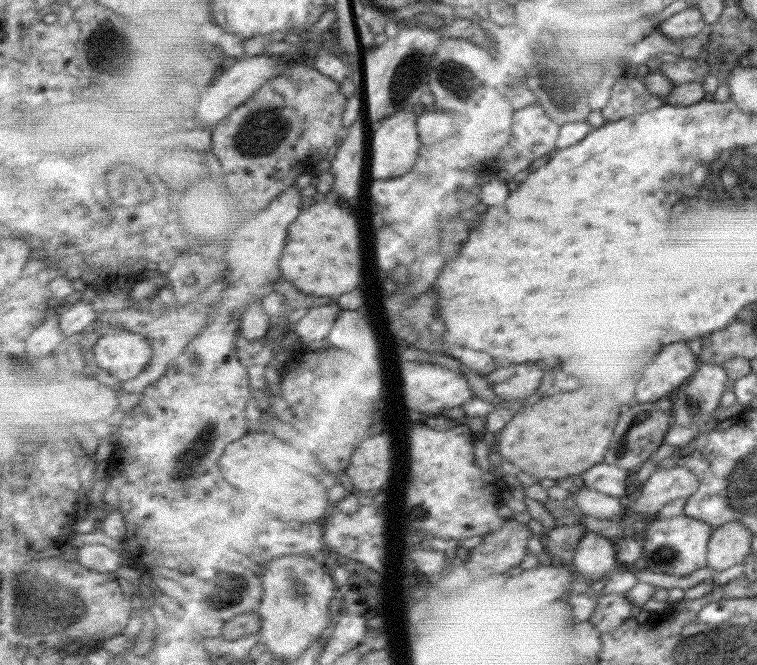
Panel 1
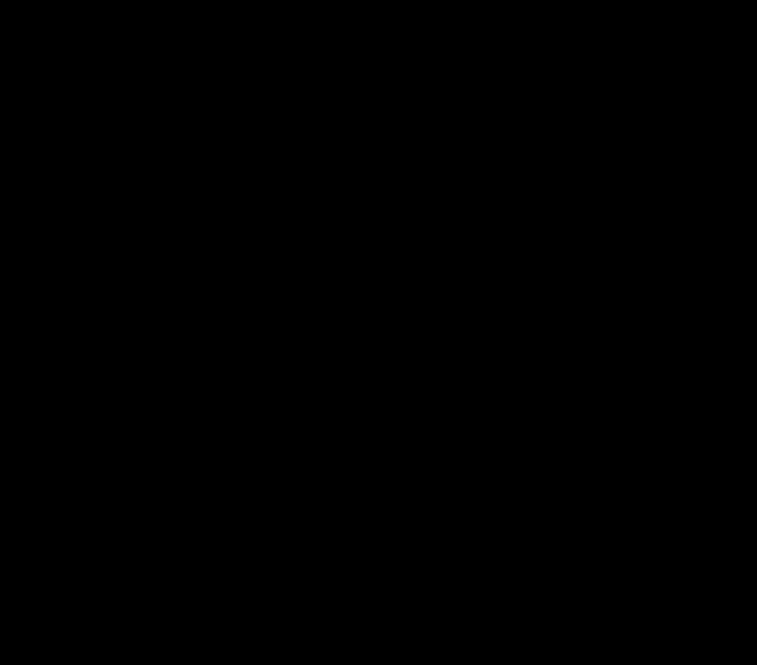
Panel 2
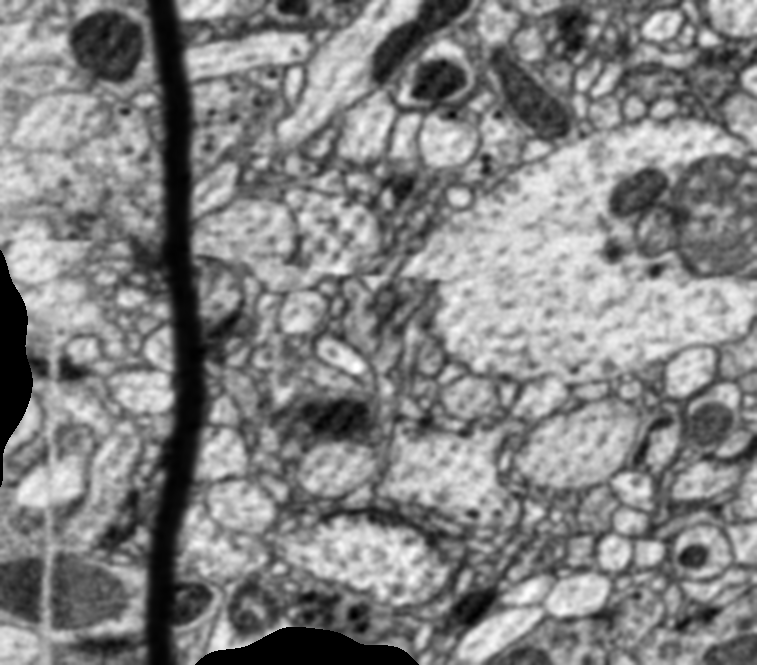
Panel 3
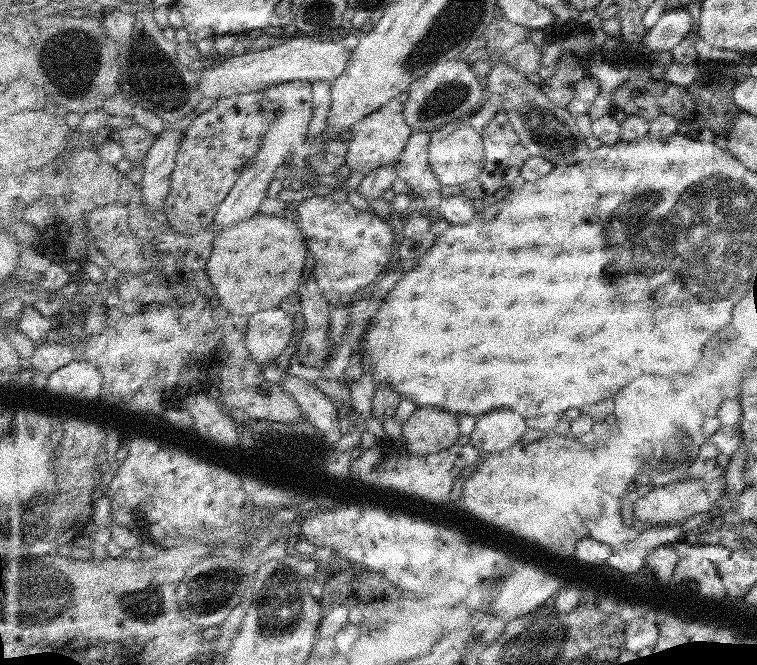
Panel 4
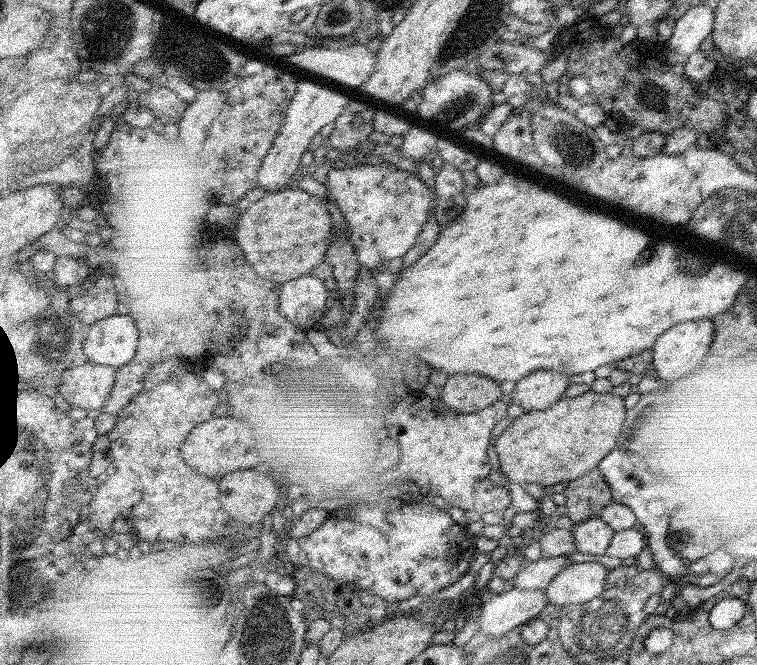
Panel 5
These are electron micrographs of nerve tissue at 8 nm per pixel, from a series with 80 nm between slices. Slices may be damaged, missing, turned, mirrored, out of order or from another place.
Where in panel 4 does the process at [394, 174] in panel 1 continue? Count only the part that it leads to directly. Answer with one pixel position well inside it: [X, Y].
[377, 142]

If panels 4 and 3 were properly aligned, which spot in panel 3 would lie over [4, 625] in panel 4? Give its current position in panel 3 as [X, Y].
[37, 624]

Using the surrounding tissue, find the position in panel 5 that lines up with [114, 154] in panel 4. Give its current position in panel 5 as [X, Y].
[150, 120]

